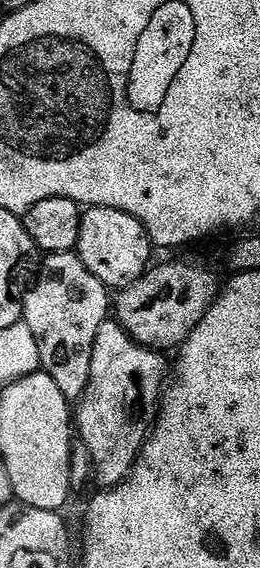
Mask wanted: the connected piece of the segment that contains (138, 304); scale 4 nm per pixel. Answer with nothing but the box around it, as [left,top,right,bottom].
[114,262,221,352]

